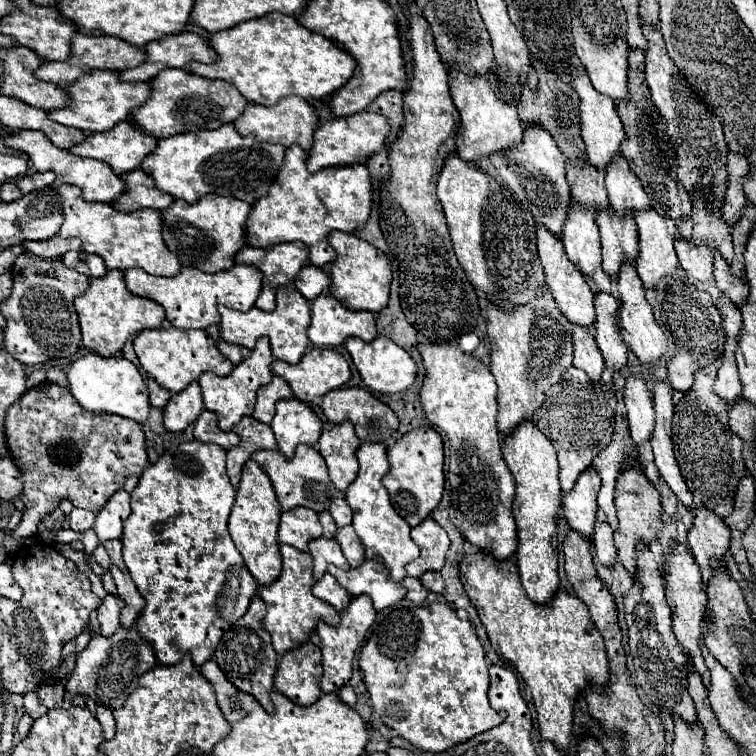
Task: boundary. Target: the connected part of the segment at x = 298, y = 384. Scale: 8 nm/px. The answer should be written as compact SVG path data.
M314 347L310 353L306 353L300 359L298 365L290 365L290 363L284 363L284 361L274 361L272 363L272 373L286 379L288 385L292 387L292 391L294 391L294 397L304 401L304 403L312 403L316 397L322 397L328 391L346 385L352 377L346 359L336 349L318 349L318 347Z

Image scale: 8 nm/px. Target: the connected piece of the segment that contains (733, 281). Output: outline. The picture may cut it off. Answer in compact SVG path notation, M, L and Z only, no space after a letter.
M714 253L714 277L716 277L716 285L720 289L722 295L726 295L732 305L740 307L742 303L746 303L748 299L748 283L740 281L738 277L734 277L728 269L728 265L724 263L724 259L720 257L720 253Z

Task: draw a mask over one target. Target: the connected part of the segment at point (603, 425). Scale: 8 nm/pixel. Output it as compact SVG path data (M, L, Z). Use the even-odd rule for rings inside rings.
M568 367L564 377L556 379L556 387L548 391L548 403L542 403L542 409L536 411L534 421L538 429L554 443L560 461L560 483L562 493L566 495L576 479L586 471L592 459L610 443L612 437L612 413L616 409L616 399L610 387L604 387L602 381L590 383L588 375L576 367Z

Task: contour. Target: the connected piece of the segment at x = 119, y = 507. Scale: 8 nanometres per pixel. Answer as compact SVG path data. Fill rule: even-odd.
M120 489L116 491L108 503L98 511L96 515L96 521L94 521L94 531L98 535L100 541L108 541L108 539L120 539L122 535L122 527L124 527L124 521L128 519L130 515L130 495Z

